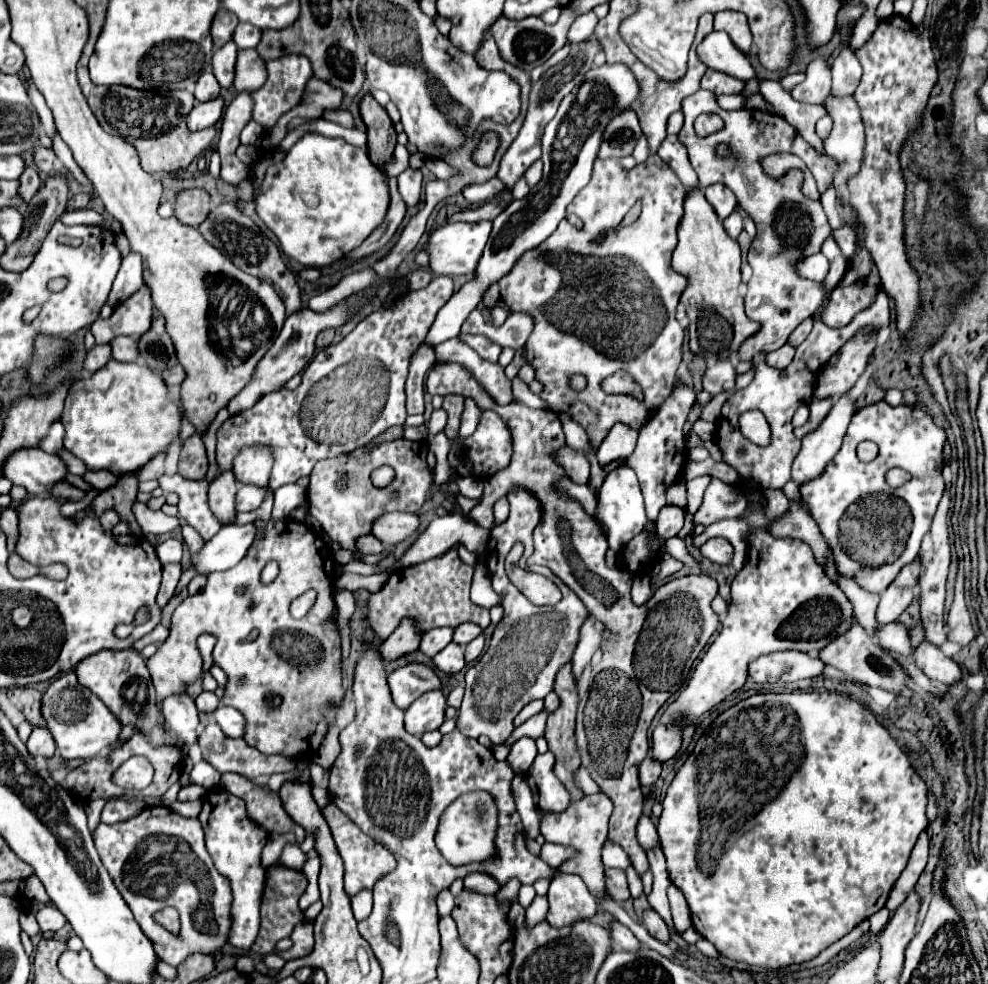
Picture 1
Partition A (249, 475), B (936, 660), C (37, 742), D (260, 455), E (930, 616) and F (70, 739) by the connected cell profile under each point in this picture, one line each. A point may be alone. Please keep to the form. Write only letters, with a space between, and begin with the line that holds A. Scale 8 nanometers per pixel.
A D
B
C
E
F

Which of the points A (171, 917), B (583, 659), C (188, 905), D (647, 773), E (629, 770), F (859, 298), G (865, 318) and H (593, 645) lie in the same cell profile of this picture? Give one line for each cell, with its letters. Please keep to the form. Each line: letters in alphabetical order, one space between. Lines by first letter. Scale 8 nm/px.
A
B H
C
D
E
F
G

